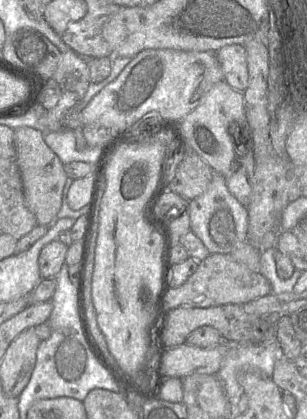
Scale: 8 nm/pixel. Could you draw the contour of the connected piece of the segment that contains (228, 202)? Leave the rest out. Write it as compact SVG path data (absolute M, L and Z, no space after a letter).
M213 172L207 190L189 201L191 231L203 242L211 254L230 254L247 240L248 209L228 190L225 177Z

